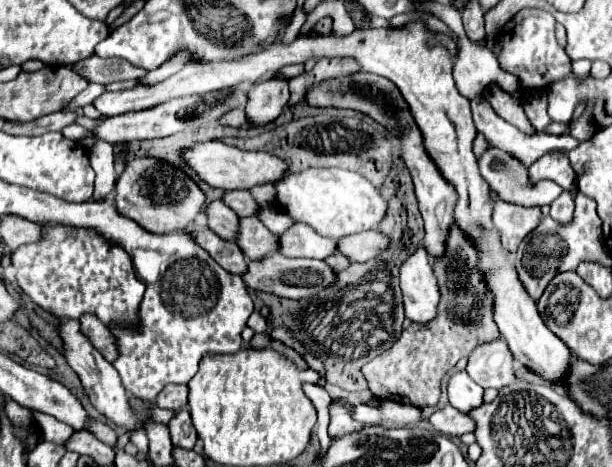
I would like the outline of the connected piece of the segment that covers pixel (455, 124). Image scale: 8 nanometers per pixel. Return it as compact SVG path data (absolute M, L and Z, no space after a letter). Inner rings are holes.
M420 21L408 23L404 29L354 29L344 37L310 37L300 35L298 41L290 45L272 45L272 49L262 49L260 53L244 55L238 59L222 59L222 61L194 61L186 65L176 75L160 81L156 85L138 85L134 89L124 89L116 93L104 93L94 101L94 107L102 115L120 115L128 111L140 111L154 107L158 103L184 97L184 95L202 95L208 91L218 91L226 87L234 87L238 83L256 83L272 73L278 73L282 67L290 63L306 63L308 59L322 57L352 57L358 65L382 77L388 77L394 85L398 85L400 93L408 101L412 115L424 135L424 147L428 155L434 159L442 175L454 185L458 193L458 203L454 211L456 225L472 237L474 245L480 249L480 267L486 277L486 285L494 295L494 321L508 341L508 347L516 359L516 363L528 367L540 381L554 387L558 393L568 395L566 377L570 373L570 349L544 325L536 303L524 291L512 261L506 257L506 251L500 245L500 235L492 225L492 205L488 203L490 185L482 179L478 171L478 163L472 153L472 141L476 137L476 127L472 121L470 101L462 97L452 79L452 61L450 55L442 47L426 47L428 29Z

